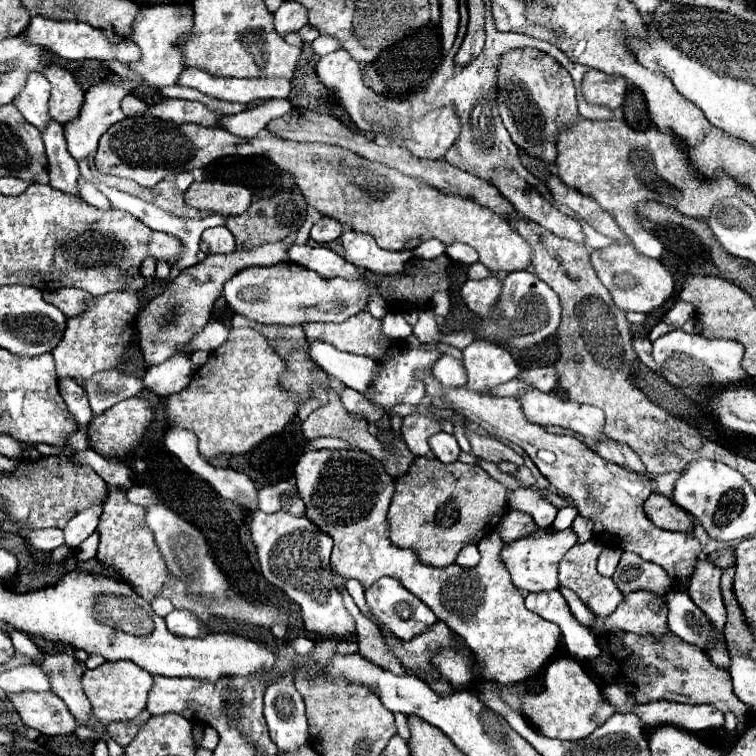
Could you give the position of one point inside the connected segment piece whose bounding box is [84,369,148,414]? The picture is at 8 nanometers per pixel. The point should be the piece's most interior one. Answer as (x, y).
(104, 390)

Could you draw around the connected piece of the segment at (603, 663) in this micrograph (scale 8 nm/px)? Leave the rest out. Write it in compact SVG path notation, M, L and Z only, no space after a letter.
M610 632L598 634L600 644L600 660L584 662L582 668L588 670L588 676L596 680L596 684L604 690L608 684L624 684L632 696L636 696L638 704L646 704L652 700L668 700L682 704L712 704L720 712L734 712L736 716L746 714L748 708L736 698L732 692L730 674L710 664L706 652L700 652L694 644L684 644L674 634L666 636L638 636L624 634L622 638L612 636Z

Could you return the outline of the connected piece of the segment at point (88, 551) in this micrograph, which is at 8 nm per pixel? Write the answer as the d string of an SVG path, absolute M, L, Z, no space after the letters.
M94 532L94 534L90 534L90 536L80 544L76 558L78 558L78 560L88 560L88 558L92 558L92 556L96 554L96 546L98 546L98 534Z

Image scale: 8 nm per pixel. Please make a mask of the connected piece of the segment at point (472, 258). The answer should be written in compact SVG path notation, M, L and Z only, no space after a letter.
M466 244L446 246L446 252L456 252L456 260L462 260L462 264L466 264L466 266L478 262L478 252L472 246L466 246Z

